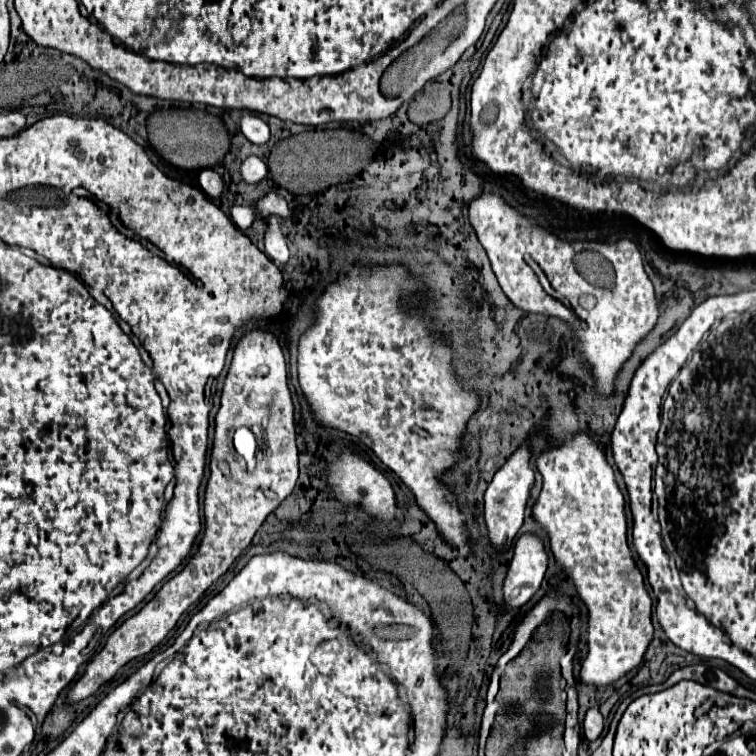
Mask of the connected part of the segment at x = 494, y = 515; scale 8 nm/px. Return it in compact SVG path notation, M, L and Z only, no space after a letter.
M523 443L507 459L507 463L495 473L493 481L489 483L489 487L485 491L485 521L487 521L487 529L489 529L489 539L497 549L509 547L511 541L515 539L519 527L523 525L523 513L525 513L527 499L529 499L529 491L535 483L535 475L533 475L529 459L531 459L529 443Z

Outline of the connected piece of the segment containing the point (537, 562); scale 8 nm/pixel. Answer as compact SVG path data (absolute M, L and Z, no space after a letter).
M523 533L515 543L515 555L505 577L505 603L511 607L525 605L541 587L549 555L537 533Z

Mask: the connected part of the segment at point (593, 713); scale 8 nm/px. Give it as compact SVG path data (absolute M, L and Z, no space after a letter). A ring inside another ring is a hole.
M593 707L587 711L585 721L583 721L583 733L587 737L587 741L595 741L603 731L603 715L599 711L599 707Z

